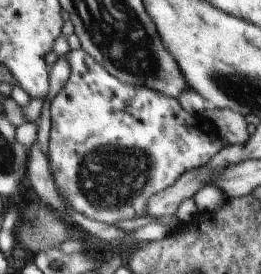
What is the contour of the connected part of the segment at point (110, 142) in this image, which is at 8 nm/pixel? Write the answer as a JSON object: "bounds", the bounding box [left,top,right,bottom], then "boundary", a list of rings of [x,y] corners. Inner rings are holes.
{"bounds":[48,47,226,227],"boundary":[[[82,47],[78,50],[70,51],[66,57],[70,64],[70,76],[66,84],[50,103],[51,129],[48,141],[50,170],[54,174],[58,188],[66,196],[72,208],[89,219],[116,227],[118,221],[145,217],[145,209],[147,209],[149,199],[153,199],[157,193],[173,187],[188,171],[197,169],[201,165],[207,165],[225,147],[226,139],[217,131],[217,128],[207,119],[183,109],[180,100],[173,99],[173,97],[170,98],[168,95],[163,95],[155,91],[155,89],[151,89],[151,87],[145,87],[145,85],[135,87],[135,85],[123,83],[121,79],[111,75],[103,65],[96,59],[93,59],[93,56],[89,55],[89,52]]]}

